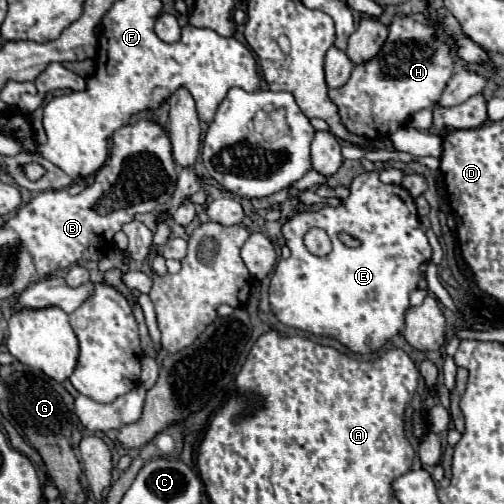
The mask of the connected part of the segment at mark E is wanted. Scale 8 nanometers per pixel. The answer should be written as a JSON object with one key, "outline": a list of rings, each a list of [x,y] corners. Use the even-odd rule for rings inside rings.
{"outline":[[[363,172],[351,182],[351,194],[347,200],[343,200],[339,206],[327,206],[317,212],[297,212],[293,218],[289,218],[283,226],[283,236],[287,238],[287,246],[291,250],[291,256],[287,260],[281,260],[271,274],[271,286],[269,286],[269,300],[271,310],[275,316],[291,328],[307,330],[317,336],[331,336],[343,342],[351,352],[367,354],[377,348],[381,348],[387,340],[391,340],[395,334],[401,332],[405,324],[405,312],[409,308],[409,294],[417,288],[417,282],[421,280],[419,266],[423,262],[429,262],[431,258],[431,246],[421,230],[421,222],[417,216],[415,200],[403,186],[383,184],[379,180],[379,172]],[[309,228],[323,228],[331,242],[333,250],[331,254],[319,258],[309,254],[309,250],[303,244],[303,236]],[[339,232],[347,232],[357,236],[359,246],[349,248],[339,240]]]}

